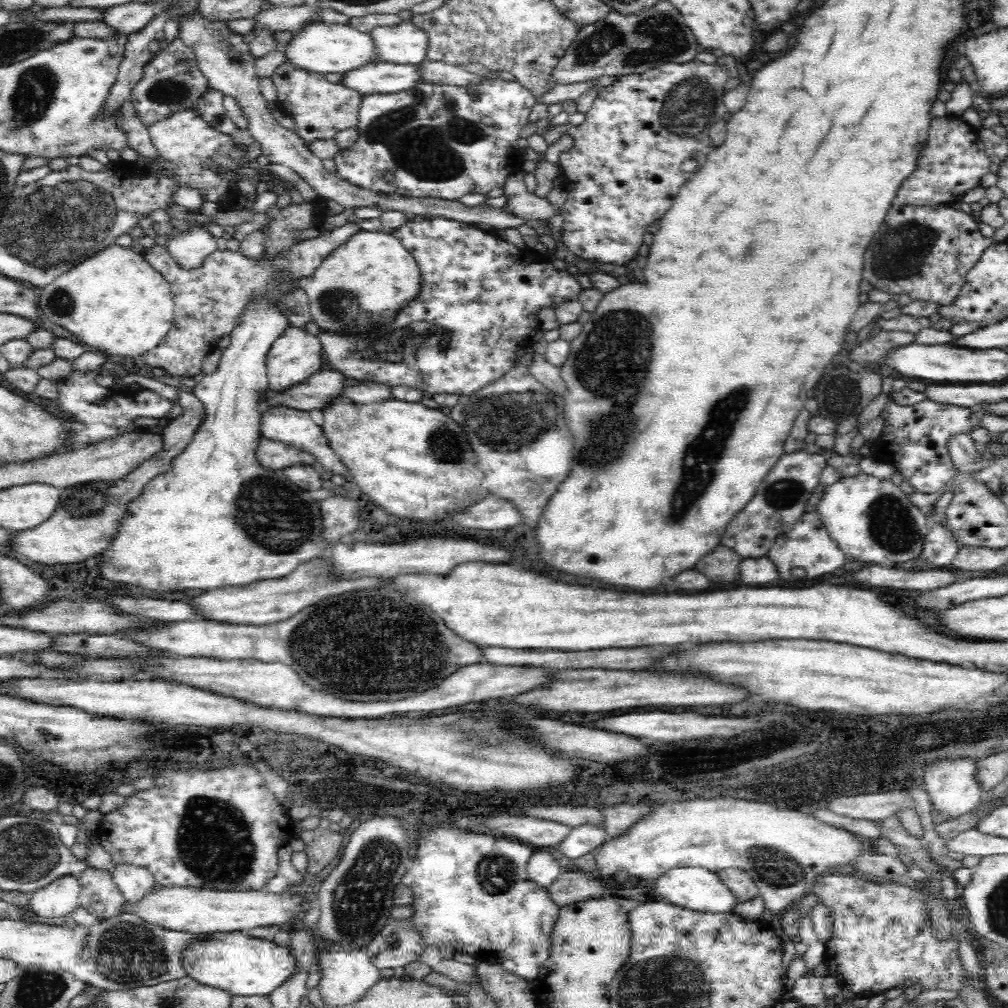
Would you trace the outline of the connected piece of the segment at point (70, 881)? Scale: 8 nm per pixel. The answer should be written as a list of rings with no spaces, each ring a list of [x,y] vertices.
[[[64,876],[36,889],[28,906],[42,918],[60,918],[79,907],[80,891],[78,876]]]

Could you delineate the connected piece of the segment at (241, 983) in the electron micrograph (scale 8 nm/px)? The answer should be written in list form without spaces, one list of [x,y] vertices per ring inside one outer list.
[[[216,932],[209,936],[200,936],[199,942],[188,946],[182,954],[187,975],[205,986],[214,986],[228,990],[233,996],[264,996],[270,997],[273,991],[288,983],[297,976],[298,957],[290,947],[278,946],[276,942],[261,938],[252,938],[245,932]]]

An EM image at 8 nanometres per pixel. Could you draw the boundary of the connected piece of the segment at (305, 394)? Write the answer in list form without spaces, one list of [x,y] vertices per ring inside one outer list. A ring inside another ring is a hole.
[[[336,367],[324,368],[320,372],[316,372],[314,376],[308,378],[306,382],[292,386],[290,390],[280,393],[267,393],[266,406],[270,405],[288,405],[290,408],[296,408],[303,411],[308,410],[324,410],[324,406],[328,406],[328,402],[340,398],[340,394],[346,390],[346,382],[350,377]]]

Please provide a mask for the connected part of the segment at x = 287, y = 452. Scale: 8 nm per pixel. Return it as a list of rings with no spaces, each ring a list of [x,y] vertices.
[[[260,438],[260,446],[256,450],[256,457],[264,467],[270,469],[278,470],[298,465],[312,465],[319,468],[318,459],[312,453],[265,438]]]

